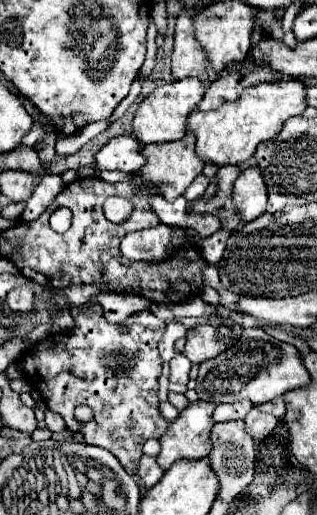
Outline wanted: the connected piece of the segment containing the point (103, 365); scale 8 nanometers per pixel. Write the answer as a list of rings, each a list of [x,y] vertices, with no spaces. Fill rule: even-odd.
[[[100,305],[72,307],[70,313],[74,319],[74,329],[66,333],[50,333],[42,341],[38,341],[22,355],[20,369],[24,371],[28,381],[34,381],[34,387],[36,391],[40,391],[44,403],[66,421],[68,431],[80,431],[86,445],[98,445],[112,451],[120,459],[128,475],[136,475],[144,441],[160,439],[168,429],[168,421],[158,411],[158,379],[162,371],[158,343],[164,335],[166,323],[154,317],[150,309],[130,315],[122,325],[110,325],[104,319]],[[78,405],[88,405],[94,411],[94,419],[90,423],[82,425],[74,419],[74,409]]]

